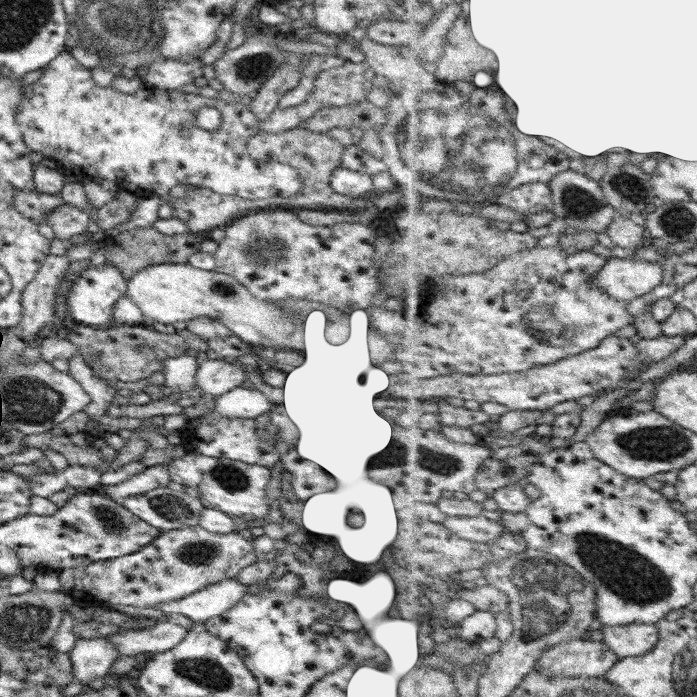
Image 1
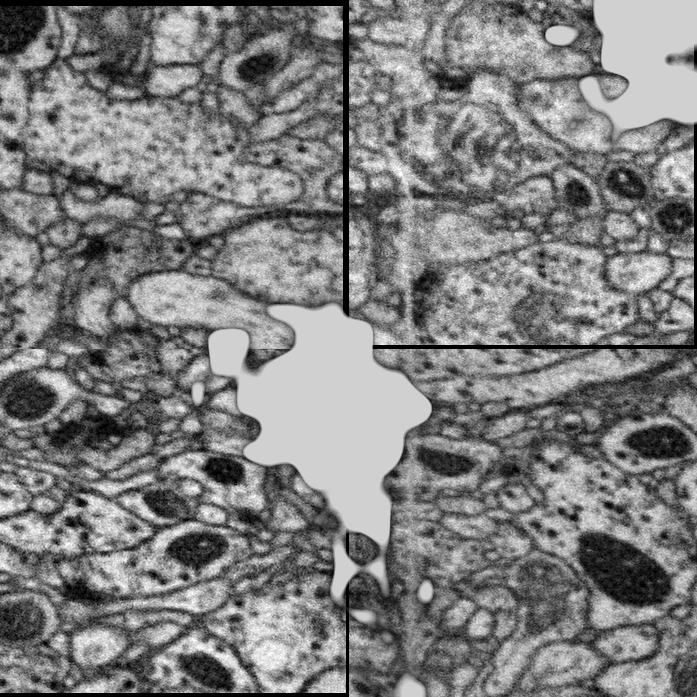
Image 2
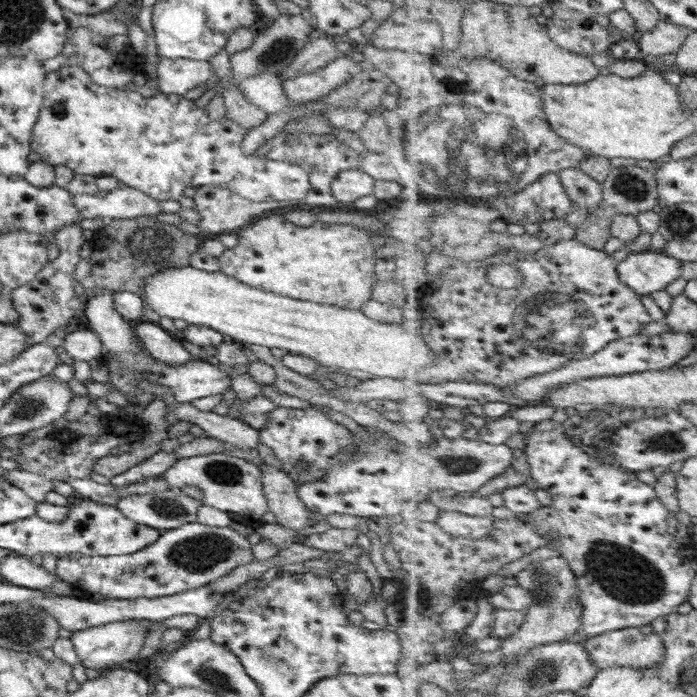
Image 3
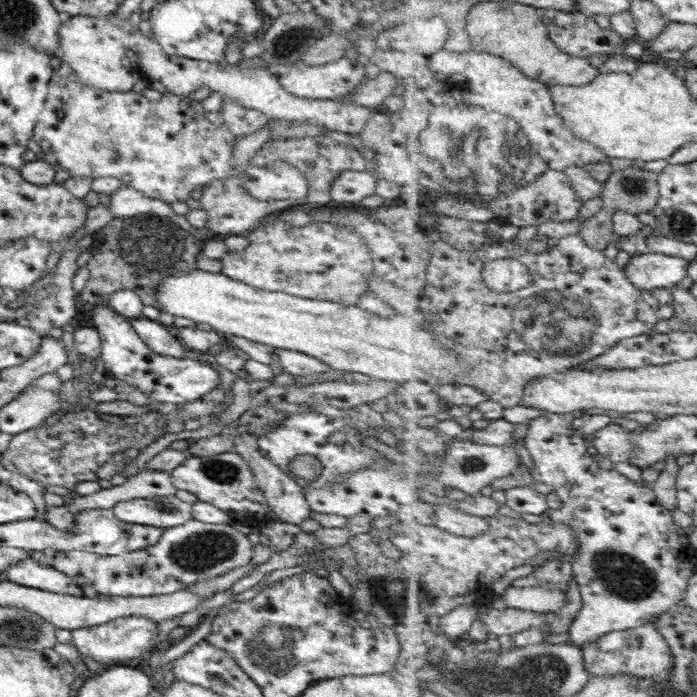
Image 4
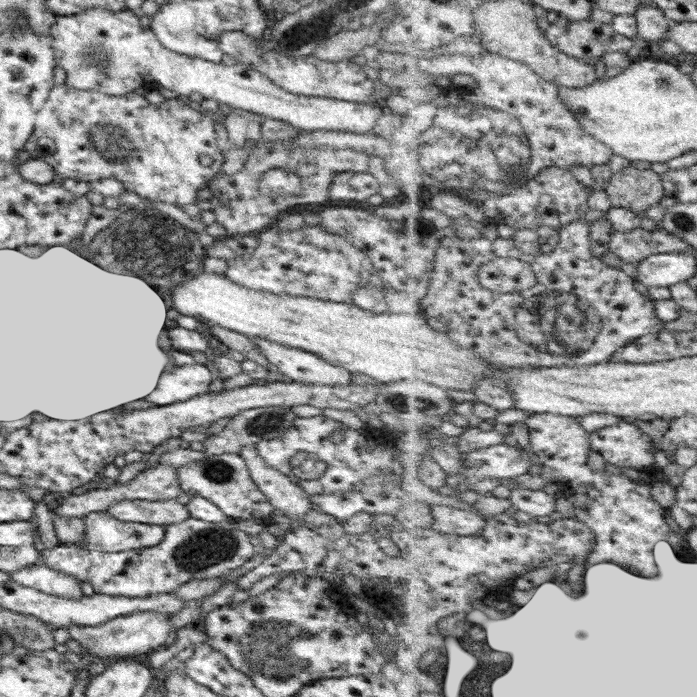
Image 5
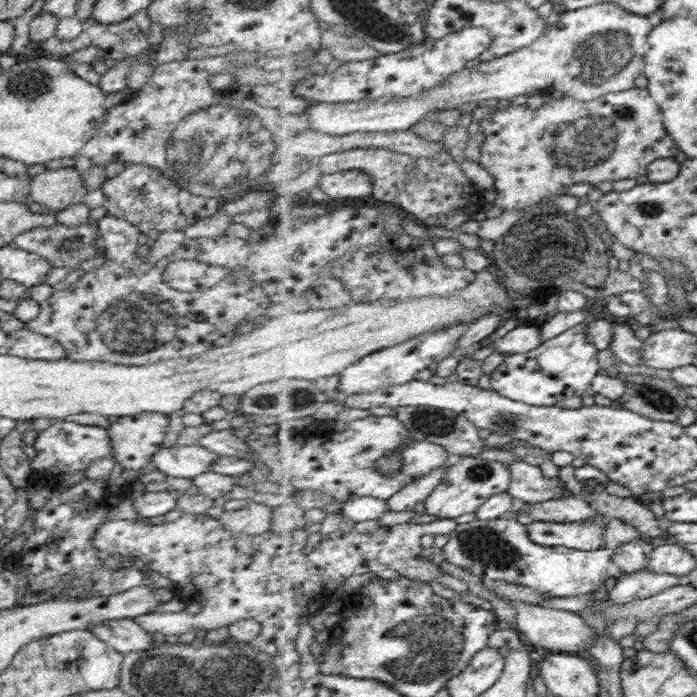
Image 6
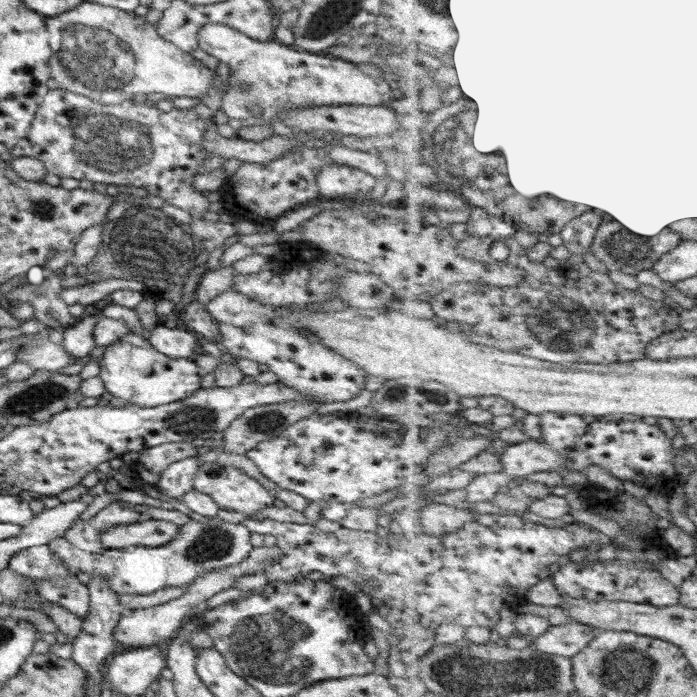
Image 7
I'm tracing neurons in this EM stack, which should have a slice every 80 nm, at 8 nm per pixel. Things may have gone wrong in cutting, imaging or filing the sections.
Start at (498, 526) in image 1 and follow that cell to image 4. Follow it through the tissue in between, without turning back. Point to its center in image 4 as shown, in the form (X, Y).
(456, 521)

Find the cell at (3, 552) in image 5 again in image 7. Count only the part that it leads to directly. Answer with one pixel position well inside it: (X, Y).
(40, 563)

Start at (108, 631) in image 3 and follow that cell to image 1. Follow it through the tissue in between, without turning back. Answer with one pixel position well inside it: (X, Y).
(91, 659)

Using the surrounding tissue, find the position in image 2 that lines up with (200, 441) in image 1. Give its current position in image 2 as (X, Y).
(197, 436)

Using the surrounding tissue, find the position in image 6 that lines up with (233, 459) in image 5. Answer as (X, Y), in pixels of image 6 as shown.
(463, 459)

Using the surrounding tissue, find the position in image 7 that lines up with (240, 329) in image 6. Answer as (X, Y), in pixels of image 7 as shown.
(456, 329)

